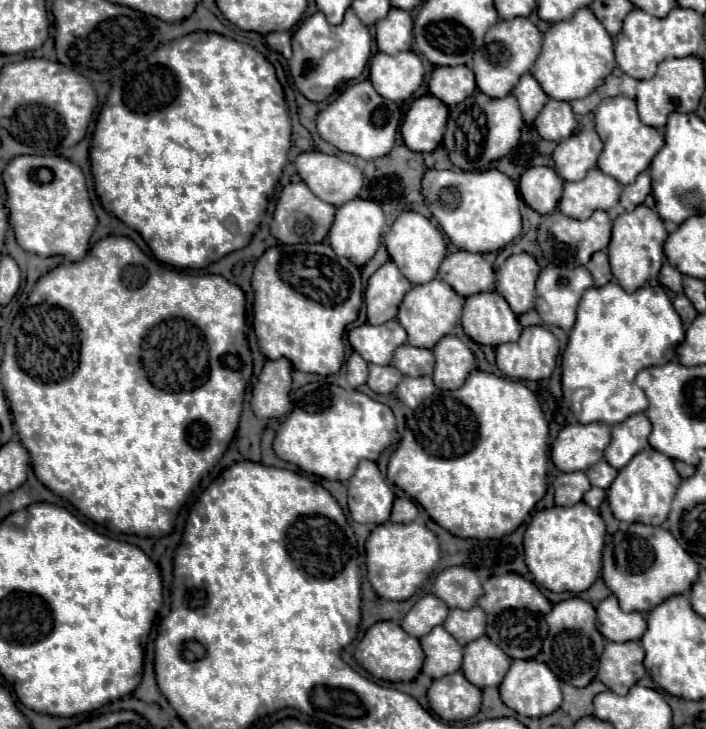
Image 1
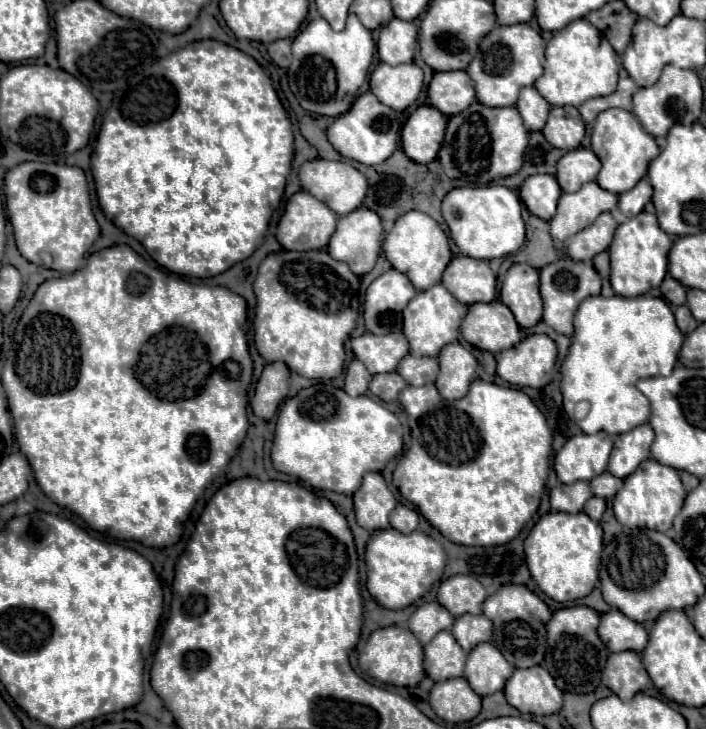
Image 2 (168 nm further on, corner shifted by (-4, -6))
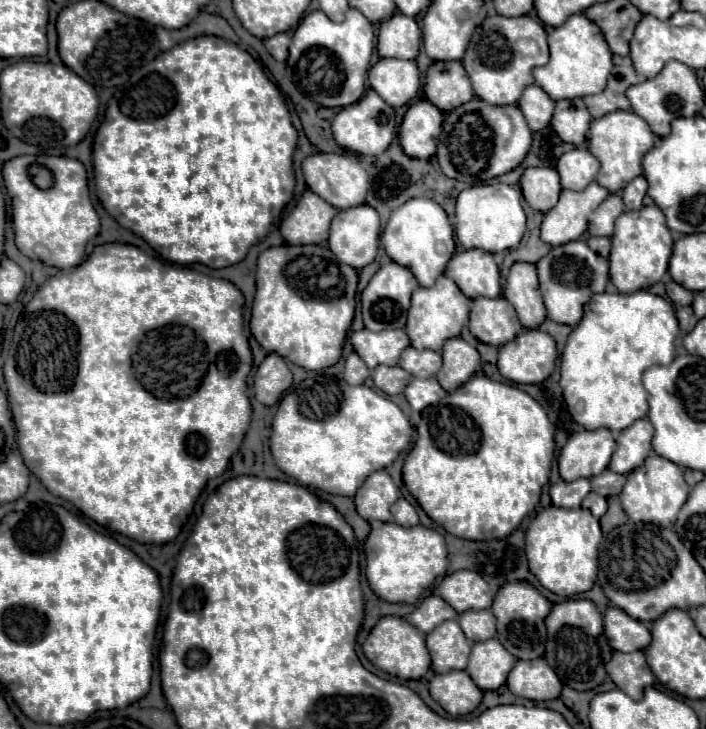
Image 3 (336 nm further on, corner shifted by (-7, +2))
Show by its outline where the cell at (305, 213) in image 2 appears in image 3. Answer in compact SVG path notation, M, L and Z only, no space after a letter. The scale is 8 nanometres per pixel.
M306 190L290 216L282 220L280 234L284 236L286 244L322 244L328 240L334 214L336 208L314 192Z

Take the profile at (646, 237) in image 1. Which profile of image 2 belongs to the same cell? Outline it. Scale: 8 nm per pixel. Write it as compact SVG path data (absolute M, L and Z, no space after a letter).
M641 212L625 224L617 226L615 238L609 246L611 256L611 286L619 296L641 296L657 288L667 274L667 254L671 238L659 228L657 216Z

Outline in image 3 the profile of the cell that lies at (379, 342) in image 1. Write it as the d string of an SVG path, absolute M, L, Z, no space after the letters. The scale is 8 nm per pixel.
M364 328L360 332L352 332L350 342L354 346L354 352L366 362L370 370L380 364L396 366L402 350L410 346L410 340L404 330L368 332Z

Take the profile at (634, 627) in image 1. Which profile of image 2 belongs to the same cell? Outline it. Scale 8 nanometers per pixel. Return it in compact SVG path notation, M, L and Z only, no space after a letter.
M611 608L609 612L601 614L599 636L611 652L641 652L647 644L647 630L643 628L643 624L629 620L617 608Z

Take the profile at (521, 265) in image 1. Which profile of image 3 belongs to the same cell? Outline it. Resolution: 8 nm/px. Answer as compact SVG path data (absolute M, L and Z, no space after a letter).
M516 262L510 268L504 298L514 306L518 320L524 328L538 328L544 322L546 308L538 290L538 276L534 264Z

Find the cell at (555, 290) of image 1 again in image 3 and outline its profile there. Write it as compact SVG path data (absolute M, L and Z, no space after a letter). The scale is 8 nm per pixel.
M574 240L552 248L544 258L538 260L536 268L548 318L558 324L576 326L584 314L584 304L590 302L592 294L604 292L608 284L608 260L592 252L584 240Z

